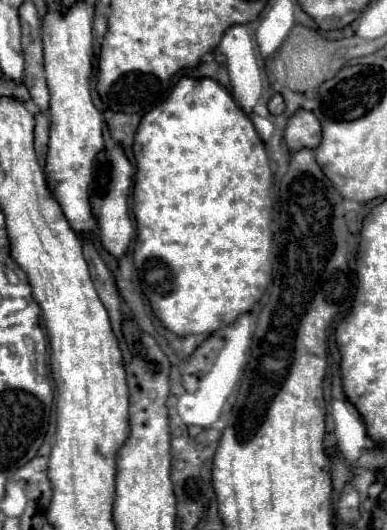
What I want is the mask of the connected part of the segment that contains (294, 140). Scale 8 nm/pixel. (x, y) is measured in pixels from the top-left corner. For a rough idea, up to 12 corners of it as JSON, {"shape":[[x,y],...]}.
{"shape":[[298,109],[284,139],[292,151],[320,145],[320,121]]}

